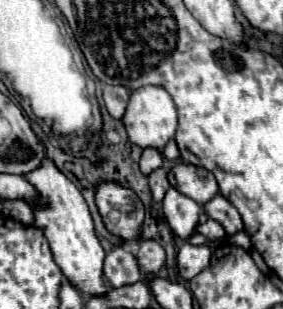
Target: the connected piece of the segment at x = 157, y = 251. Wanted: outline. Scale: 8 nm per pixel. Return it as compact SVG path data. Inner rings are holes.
M143 240L137 248L137 262L143 274L155 274L165 264L165 250L155 240Z

